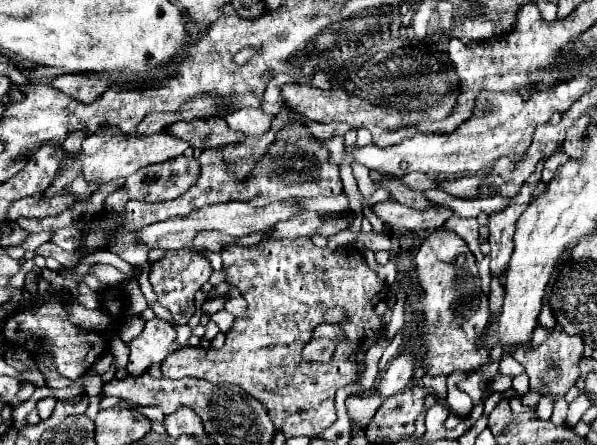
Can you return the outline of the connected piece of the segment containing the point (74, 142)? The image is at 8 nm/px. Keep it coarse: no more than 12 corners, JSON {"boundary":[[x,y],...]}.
{"boundary":[[69,132],[63,146],[67,154],[81,152],[85,132]]}

